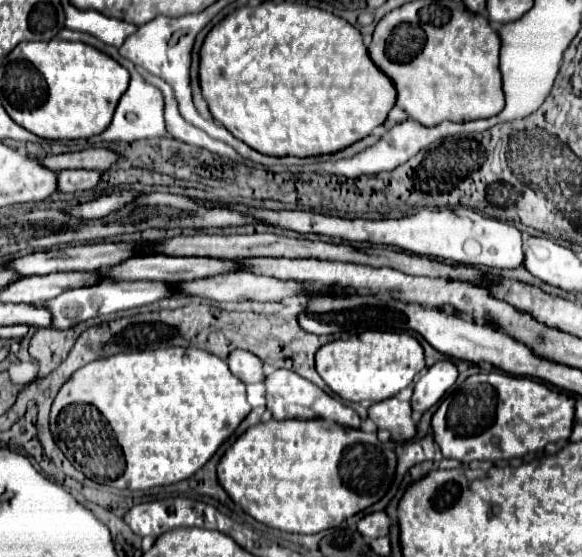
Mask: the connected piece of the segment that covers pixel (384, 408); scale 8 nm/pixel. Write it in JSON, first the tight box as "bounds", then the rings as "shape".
{"bounds":[369,397,417,441],"shape":[[[397,397],[373,403],[369,409],[369,419],[391,433],[393,441],[409,441],[417,435],[417,423],[411,417],[411,405]]]}

